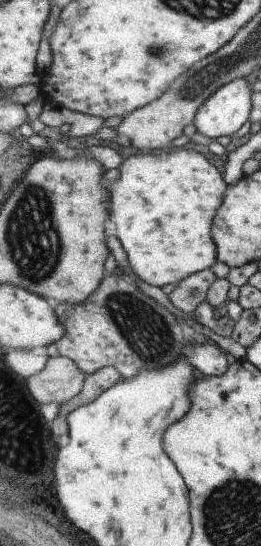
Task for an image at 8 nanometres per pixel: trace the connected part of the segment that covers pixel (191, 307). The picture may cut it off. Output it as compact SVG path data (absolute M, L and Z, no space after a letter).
M207 271L195 277L188 277L185 281L171 288L170 301L185 313L195 313L205 301L208 301L210 289L218 280L215 271Z

